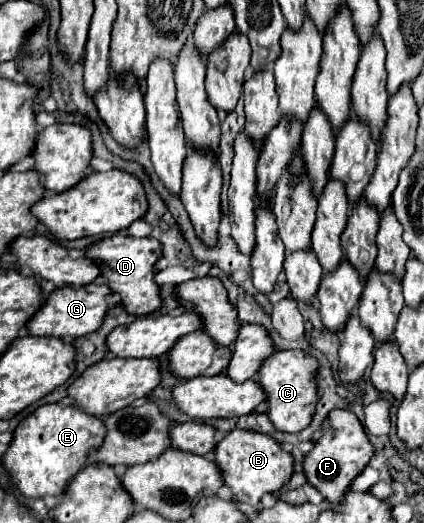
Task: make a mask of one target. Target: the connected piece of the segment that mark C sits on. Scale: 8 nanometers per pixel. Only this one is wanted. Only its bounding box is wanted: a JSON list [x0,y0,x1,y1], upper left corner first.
[256,350,318,432]

